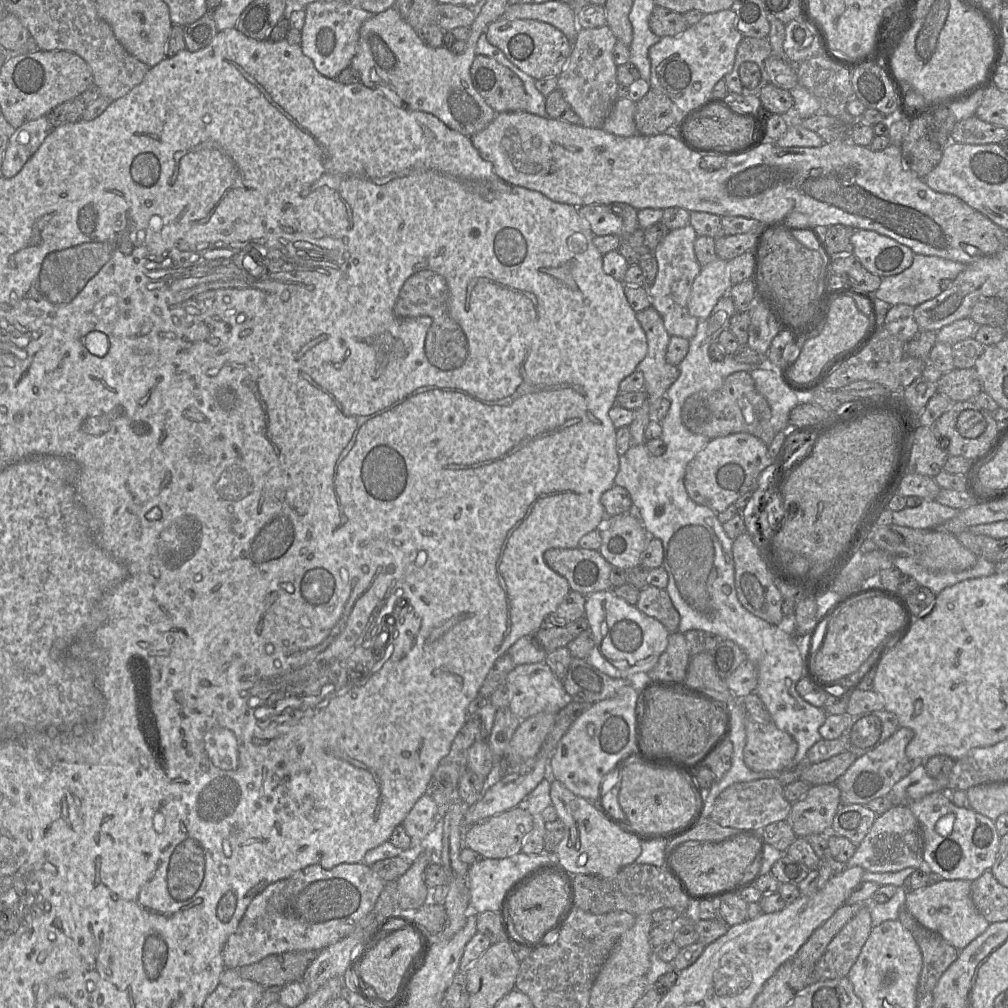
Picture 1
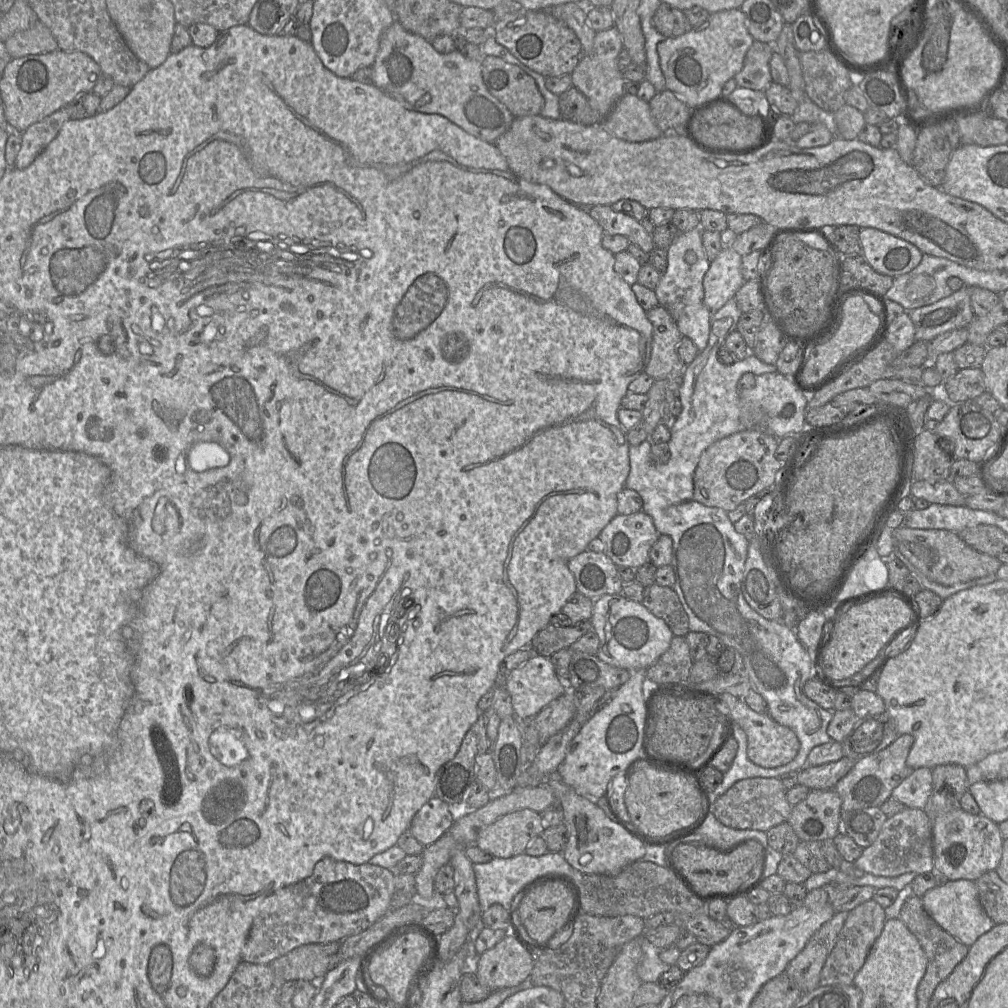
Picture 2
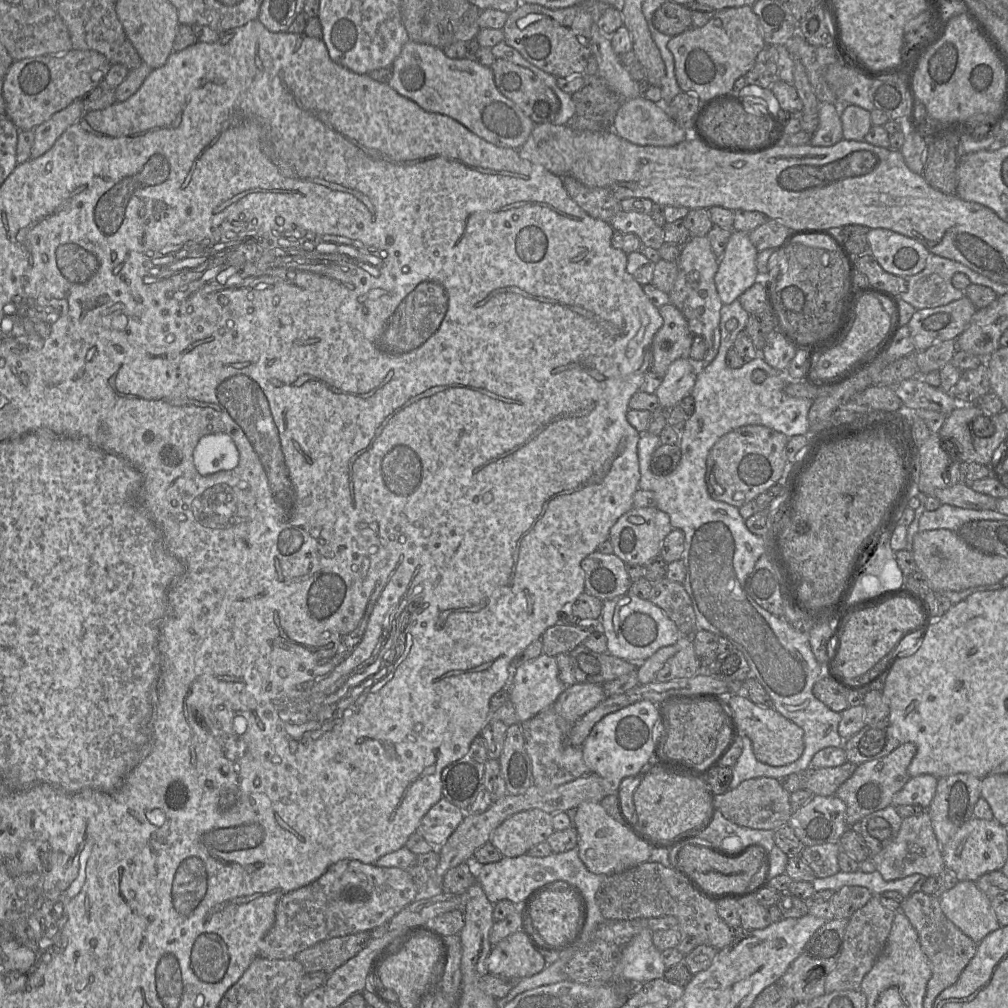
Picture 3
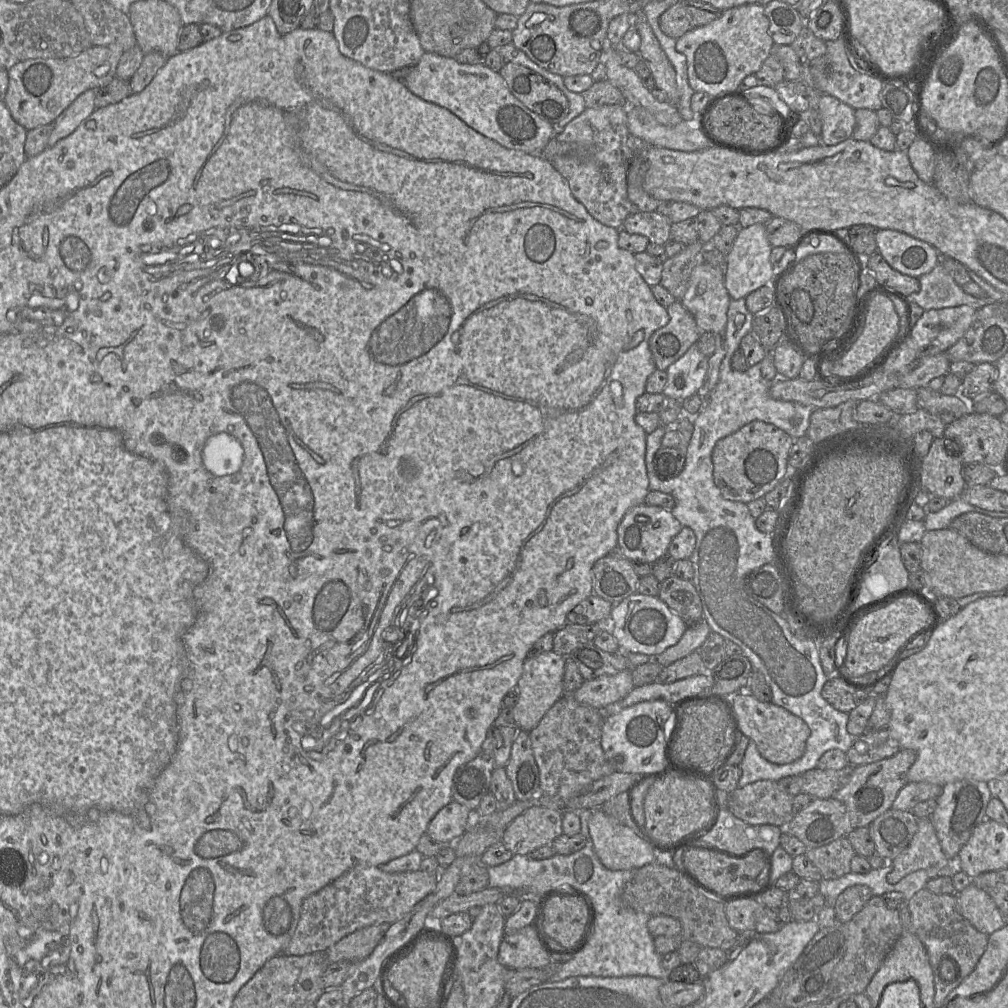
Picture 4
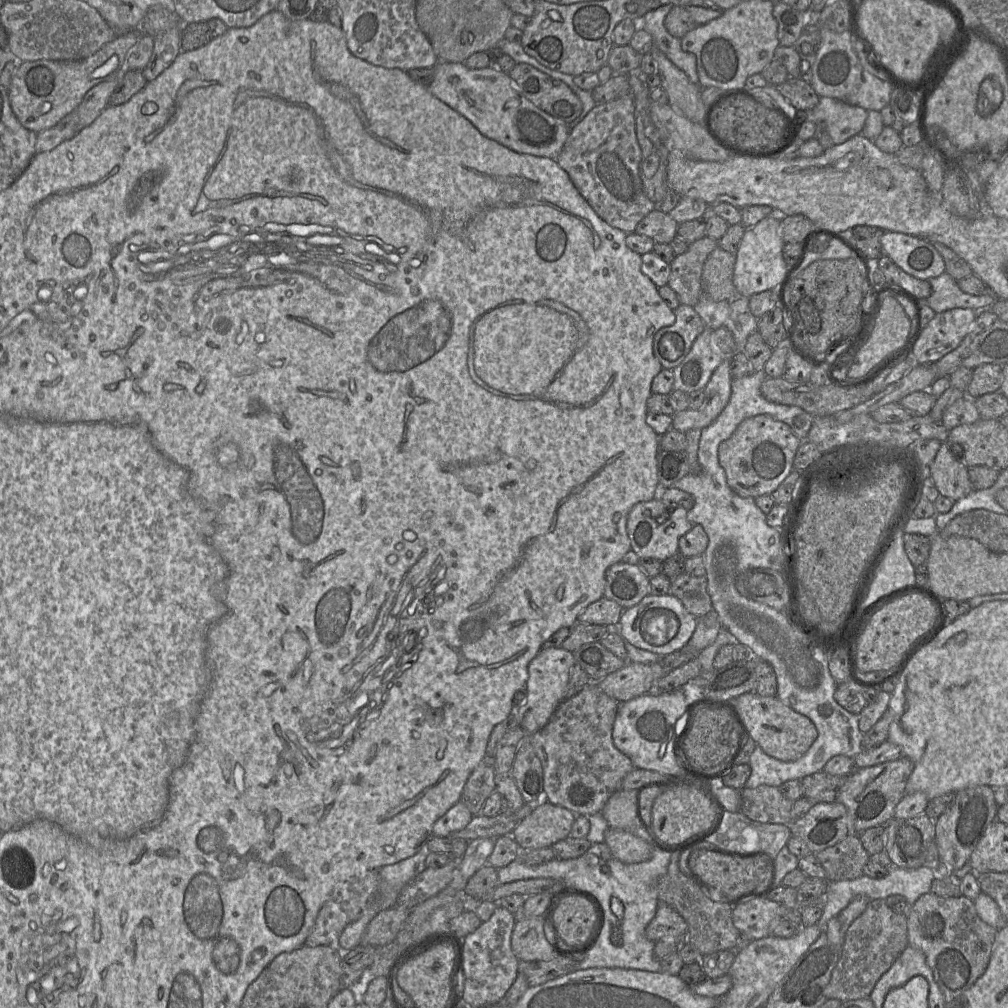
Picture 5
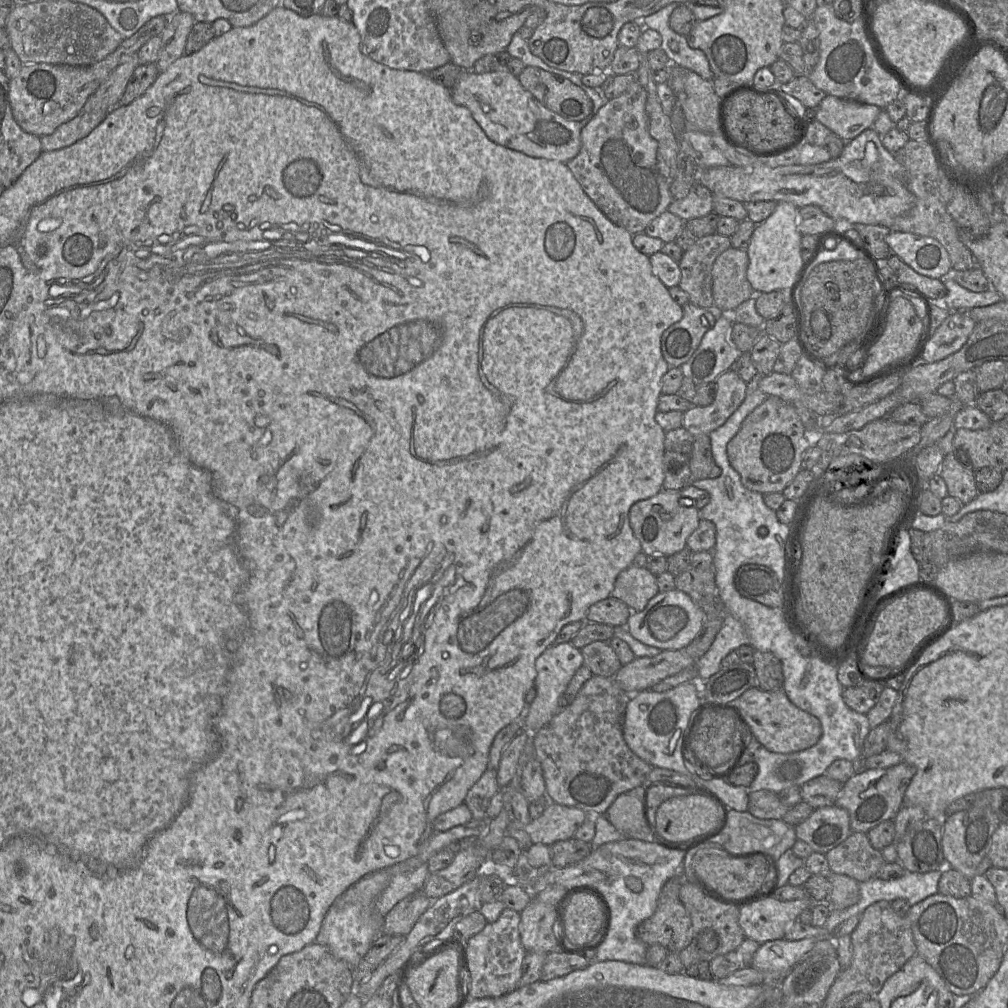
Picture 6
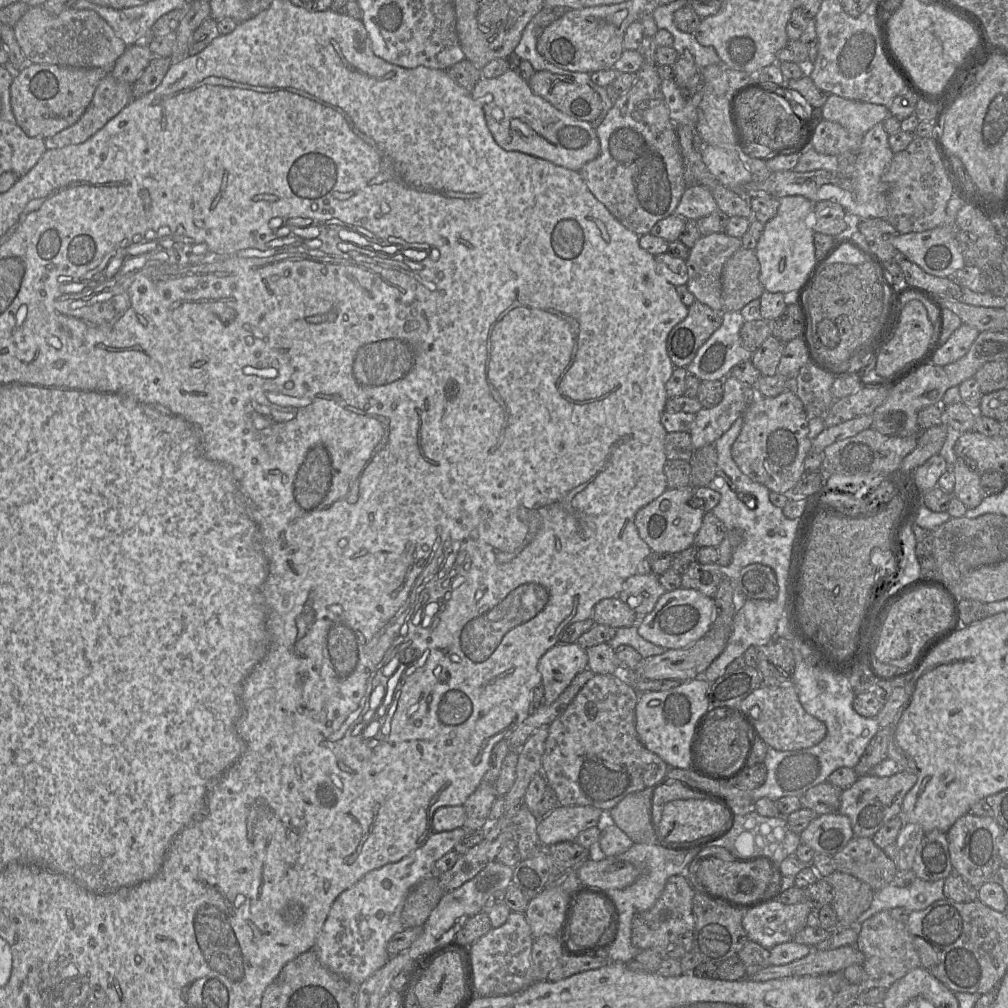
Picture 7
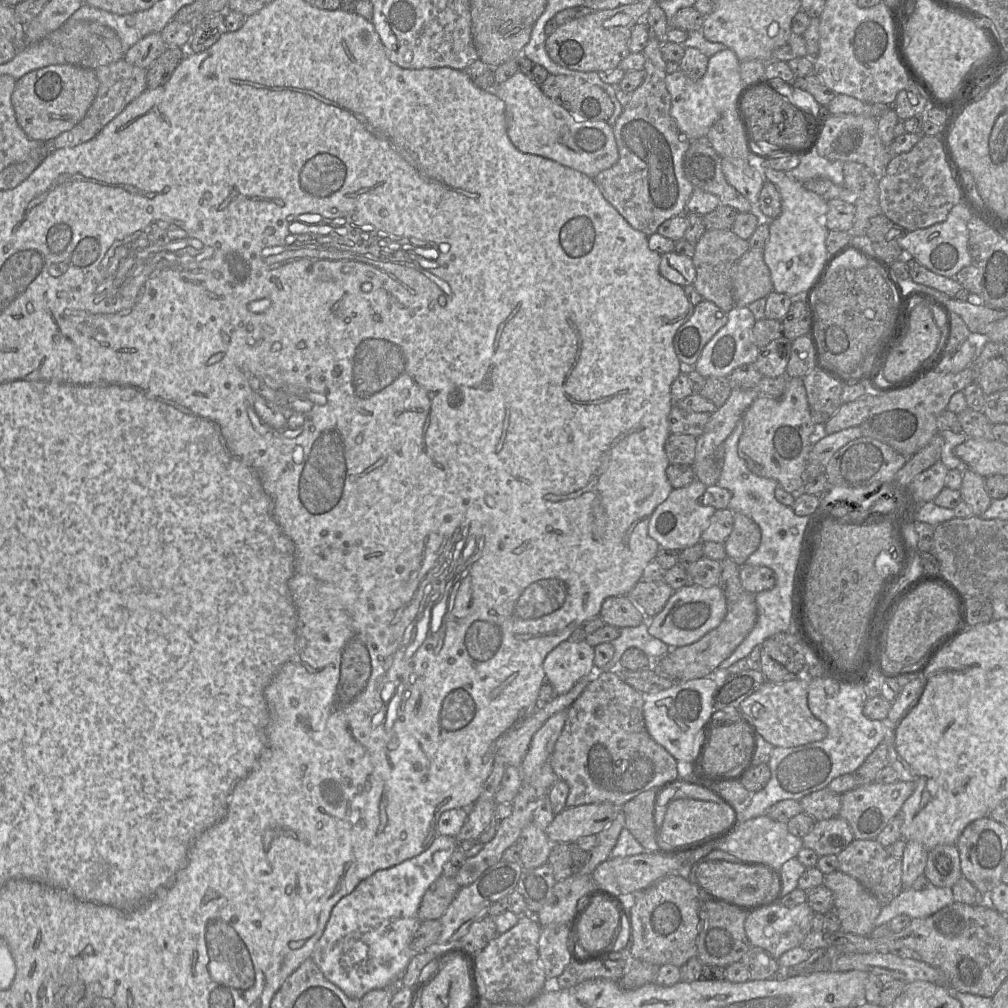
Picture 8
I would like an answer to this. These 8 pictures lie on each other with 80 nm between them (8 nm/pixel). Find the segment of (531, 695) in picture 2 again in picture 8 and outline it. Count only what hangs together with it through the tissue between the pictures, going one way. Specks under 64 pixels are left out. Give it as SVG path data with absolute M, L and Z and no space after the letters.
M585 640L563 641L547 654L543 669L555 695L567 693L579 680L595 674L594 654Z

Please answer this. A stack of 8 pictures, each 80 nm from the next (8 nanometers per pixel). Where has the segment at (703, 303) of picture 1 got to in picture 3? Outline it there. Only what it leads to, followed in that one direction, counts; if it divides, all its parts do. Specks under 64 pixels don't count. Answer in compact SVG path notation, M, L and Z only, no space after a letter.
M732 231L732 235L719 259L714 281L723 305L731 304L760 280L756 267L758 250L749 239L750 232Z

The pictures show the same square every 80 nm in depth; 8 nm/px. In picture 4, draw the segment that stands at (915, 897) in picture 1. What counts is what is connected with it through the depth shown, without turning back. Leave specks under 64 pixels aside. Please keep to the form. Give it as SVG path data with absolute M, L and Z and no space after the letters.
M973 882L954 894L958 911L979 932L989 936L1006 925L993 899Z

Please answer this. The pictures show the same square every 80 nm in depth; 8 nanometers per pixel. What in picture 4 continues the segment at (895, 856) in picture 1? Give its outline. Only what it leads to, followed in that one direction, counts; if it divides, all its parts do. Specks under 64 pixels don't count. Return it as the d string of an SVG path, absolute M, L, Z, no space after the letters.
M929 818L918 819L918 830L908 847L888 863L892 865L892 870L887 874L890 884L921 869L928 870L929 878L952 869L952 861L943 852Z

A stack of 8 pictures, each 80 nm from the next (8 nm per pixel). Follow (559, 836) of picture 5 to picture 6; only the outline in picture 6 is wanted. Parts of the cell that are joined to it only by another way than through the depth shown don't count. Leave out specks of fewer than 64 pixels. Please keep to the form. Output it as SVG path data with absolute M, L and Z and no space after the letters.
M550 804L544 812L536 819L533 819L526 827L526 832L529 834L531 838L532 844L543 844L546 846L551 846L554 843L557 843L559 841L568 840L570 838L573 838L574 833L576 830L588 819L593 818L595 816L589 816L586 812L579 808L575 807L568 807L565 805L560 804Z

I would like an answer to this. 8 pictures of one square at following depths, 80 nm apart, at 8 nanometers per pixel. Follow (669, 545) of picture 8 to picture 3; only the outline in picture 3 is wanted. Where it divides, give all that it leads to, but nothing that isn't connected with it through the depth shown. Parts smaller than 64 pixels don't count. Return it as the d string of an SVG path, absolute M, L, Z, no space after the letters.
M632 507L624 513L610 528L609 541L613 547L613 554L626 565L645 566L660 553L662 542L672 531L669 515L656 507Z

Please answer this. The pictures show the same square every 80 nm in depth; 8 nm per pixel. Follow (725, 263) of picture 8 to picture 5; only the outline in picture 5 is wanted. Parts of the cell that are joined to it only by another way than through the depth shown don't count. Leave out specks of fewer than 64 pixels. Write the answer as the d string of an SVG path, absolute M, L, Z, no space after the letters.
M705 236L689 244L688 249L670 263L667 285L677 294L682 305L695 306L702 294L701 277L709 254L718 247L718 240Z

